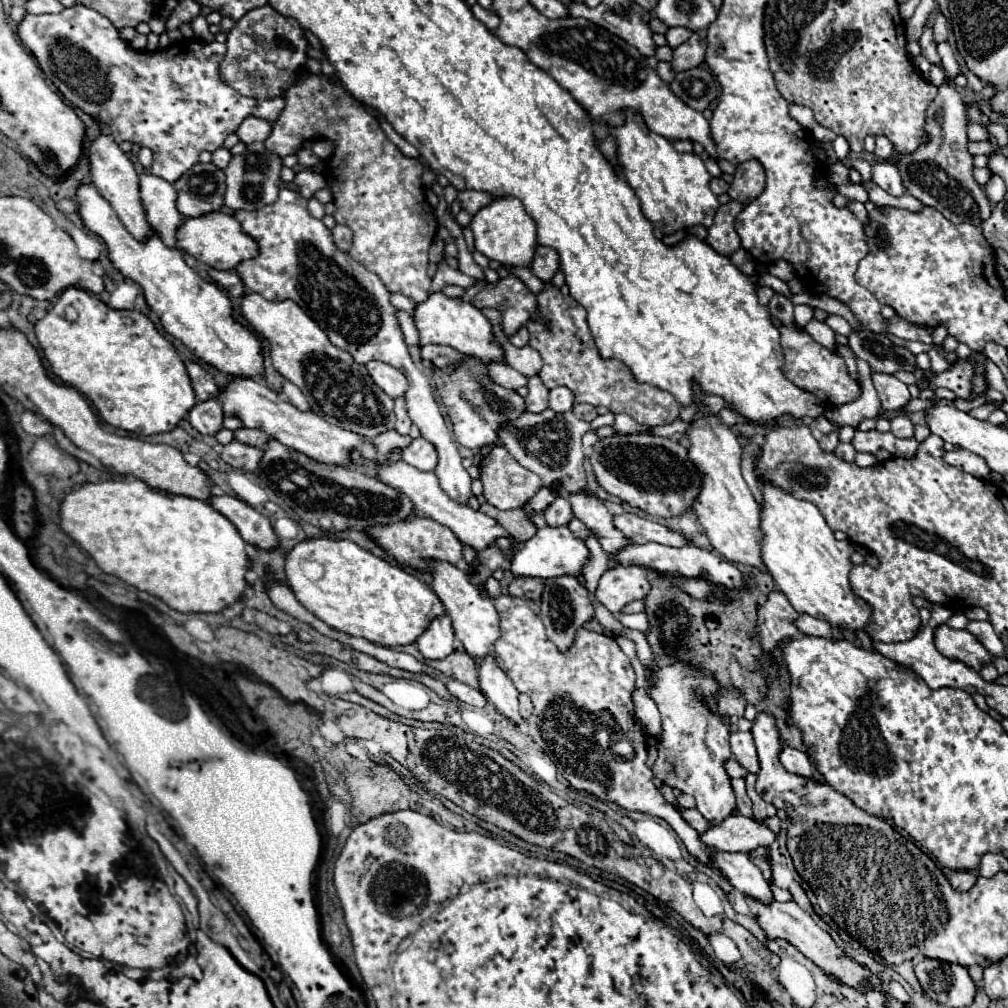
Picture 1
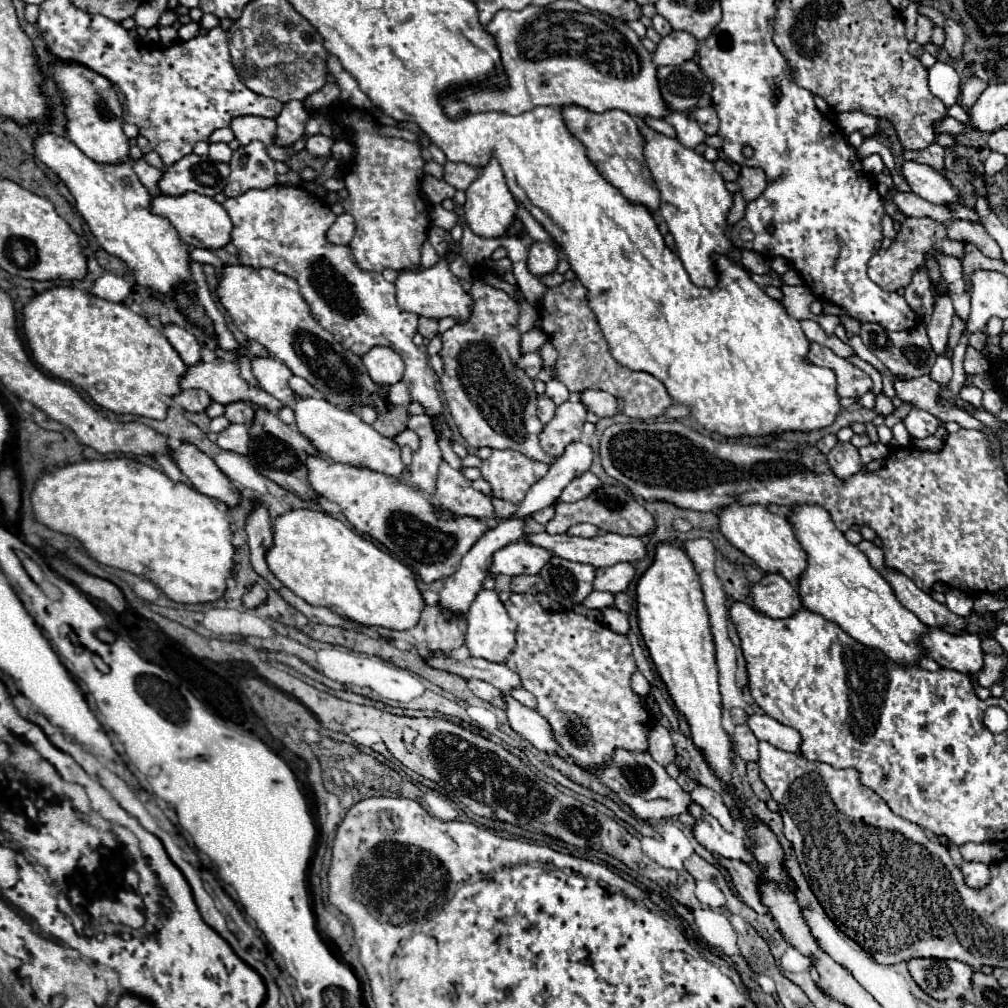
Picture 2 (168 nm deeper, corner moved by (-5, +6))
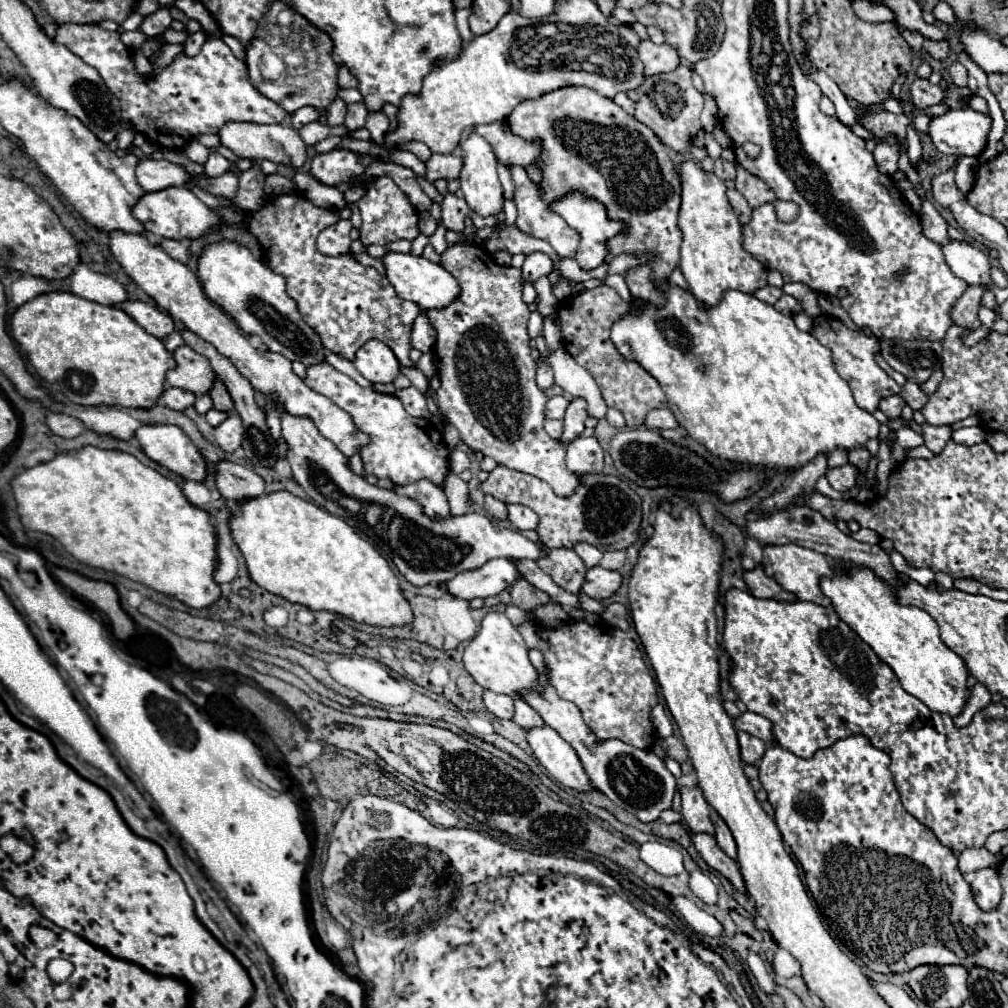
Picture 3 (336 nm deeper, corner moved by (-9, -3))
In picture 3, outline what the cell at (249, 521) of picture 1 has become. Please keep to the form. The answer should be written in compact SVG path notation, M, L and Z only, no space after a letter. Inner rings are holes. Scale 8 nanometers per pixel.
M140 425L134 431L134 439L142 445L142 451L156 463L168 467L176 475L192 481L206 477L206 463L196 445L176 425Z

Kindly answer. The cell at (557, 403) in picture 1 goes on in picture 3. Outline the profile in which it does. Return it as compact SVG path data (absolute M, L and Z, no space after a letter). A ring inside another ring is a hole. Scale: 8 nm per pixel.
M556 395L556 397L548 399L548 403L546 403L546 417L548 419L562 419L566 407L568 407L568 401L564 397Z

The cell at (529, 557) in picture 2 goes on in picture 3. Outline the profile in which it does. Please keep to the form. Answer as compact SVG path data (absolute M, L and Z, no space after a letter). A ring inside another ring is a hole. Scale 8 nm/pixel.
M494 559L486 561L486 565L478 569L468 569L466 573L458 573L444 583L444 589L460 599L474 599L474 597L490 597L502 593L508 585L512 585L520 577L516 565L510 559Z

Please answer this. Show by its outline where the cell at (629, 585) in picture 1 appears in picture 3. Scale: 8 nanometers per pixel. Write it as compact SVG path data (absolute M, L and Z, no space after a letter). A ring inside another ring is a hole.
M592 567L586 571L584 583L582 583L582 591L592 597L592 599L604 599L610 597L618 587L620 587L620 573L618 571L608 571L602 567Z

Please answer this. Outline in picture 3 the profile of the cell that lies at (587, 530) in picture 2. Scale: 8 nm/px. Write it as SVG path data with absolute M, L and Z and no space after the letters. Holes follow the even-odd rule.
M578 543L574 549L576 549L576 553L580 555L580 559L584 561L586 567L594 567L602 559L602 551L592 547L592 545L588 545L588 543Z

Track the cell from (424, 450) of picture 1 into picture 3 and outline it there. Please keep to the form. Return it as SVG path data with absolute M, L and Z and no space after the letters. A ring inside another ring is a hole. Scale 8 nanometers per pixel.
M426 479L404 485L404 487L394 487L394 491L398 495L406 495L406 497L418 501L422 505L422 513L426 513L426 517L448 517L450 515L450 507L448 507L444 491Z

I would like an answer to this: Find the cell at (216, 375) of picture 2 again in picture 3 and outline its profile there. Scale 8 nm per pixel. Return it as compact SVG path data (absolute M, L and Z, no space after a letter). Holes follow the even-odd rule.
M186 345L172 351L172 357L176 361L176 367L166 373L168 385L192 391L194 395L208 393L212 381L216 379L216 373L212 371L206 357L194 353Z

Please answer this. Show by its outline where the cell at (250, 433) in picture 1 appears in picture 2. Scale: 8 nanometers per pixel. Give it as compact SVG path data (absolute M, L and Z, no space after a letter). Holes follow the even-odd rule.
M234 402L234 404L226 406L224 416L234 424L250 426L250 420L254 420L254 408L250 404L244 404L244 402Z

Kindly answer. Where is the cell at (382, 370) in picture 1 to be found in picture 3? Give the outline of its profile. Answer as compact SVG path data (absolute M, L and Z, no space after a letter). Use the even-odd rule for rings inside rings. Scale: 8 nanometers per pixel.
M378 339L366 341L366 345L362 345L354 355L352 363L358 373L372 383L392 383L394 377L400 373L396 355L386 343Z

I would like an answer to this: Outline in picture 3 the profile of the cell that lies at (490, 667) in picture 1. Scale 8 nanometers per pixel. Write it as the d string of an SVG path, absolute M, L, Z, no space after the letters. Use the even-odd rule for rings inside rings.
M548 725L530 729L528 743L534 751L534 757L558 783L574 791L594 789L572 745L566 743L562 737L558 737L554 729L550 729Z

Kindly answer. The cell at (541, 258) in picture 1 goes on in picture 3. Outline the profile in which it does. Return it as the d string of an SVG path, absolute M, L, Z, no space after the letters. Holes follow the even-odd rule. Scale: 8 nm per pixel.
M530 253L530 255L526 255L526 261L524 261L520 271L522 271L522 277L524 277L526 283L534 283L536 279L548 275L550 269L552 269L552 261L550 261L548 255Z

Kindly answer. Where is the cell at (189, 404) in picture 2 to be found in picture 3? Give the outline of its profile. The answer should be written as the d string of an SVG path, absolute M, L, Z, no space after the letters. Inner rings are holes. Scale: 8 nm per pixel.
M174 387L164 389L164 393L160 395L160 403L176 411L184 411L186 407L192 407L194 399L196 399L194 393L186 393L184 389L174 389Z

